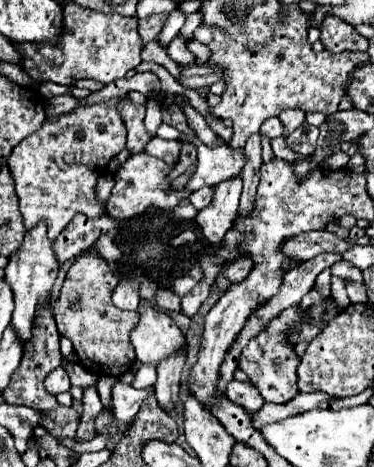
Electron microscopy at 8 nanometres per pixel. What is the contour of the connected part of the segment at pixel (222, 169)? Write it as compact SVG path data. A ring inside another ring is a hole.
M181 135L179 141L191 141L197 145L199 151L199 165L195 167L195 173L189 177L185 185L185 189L189 191L197 191L201 187L213 187L215 183L231 179L245 165L243 151L229 151L227 145L209 149L197 137L189 137L189 135Z

